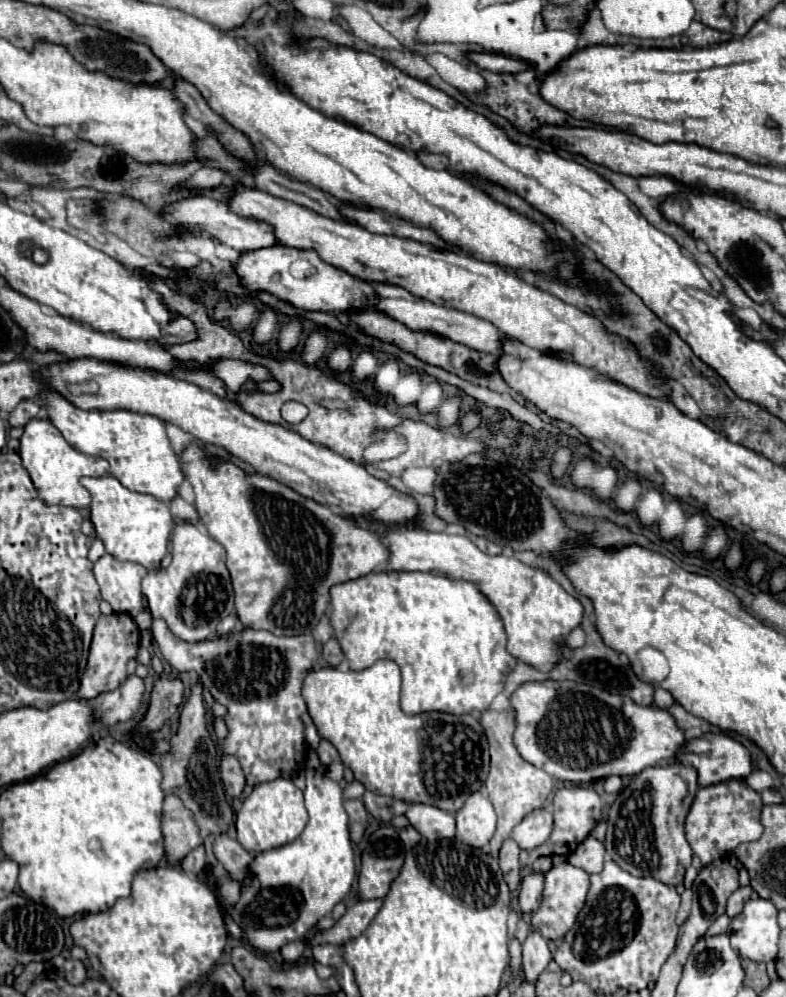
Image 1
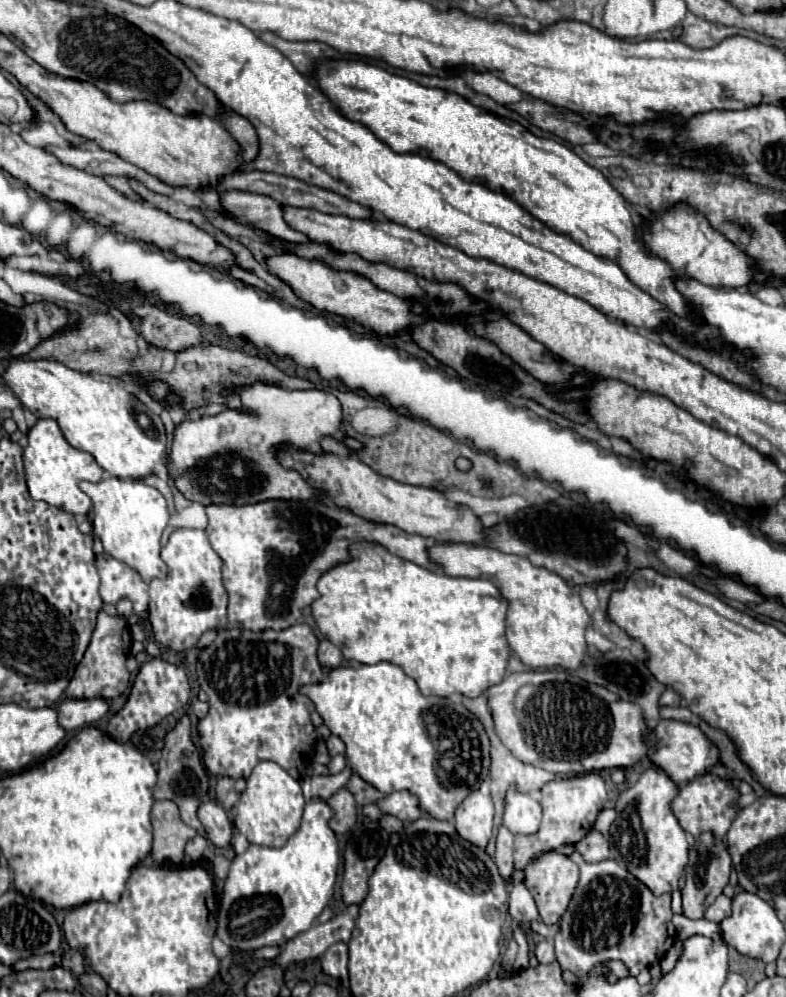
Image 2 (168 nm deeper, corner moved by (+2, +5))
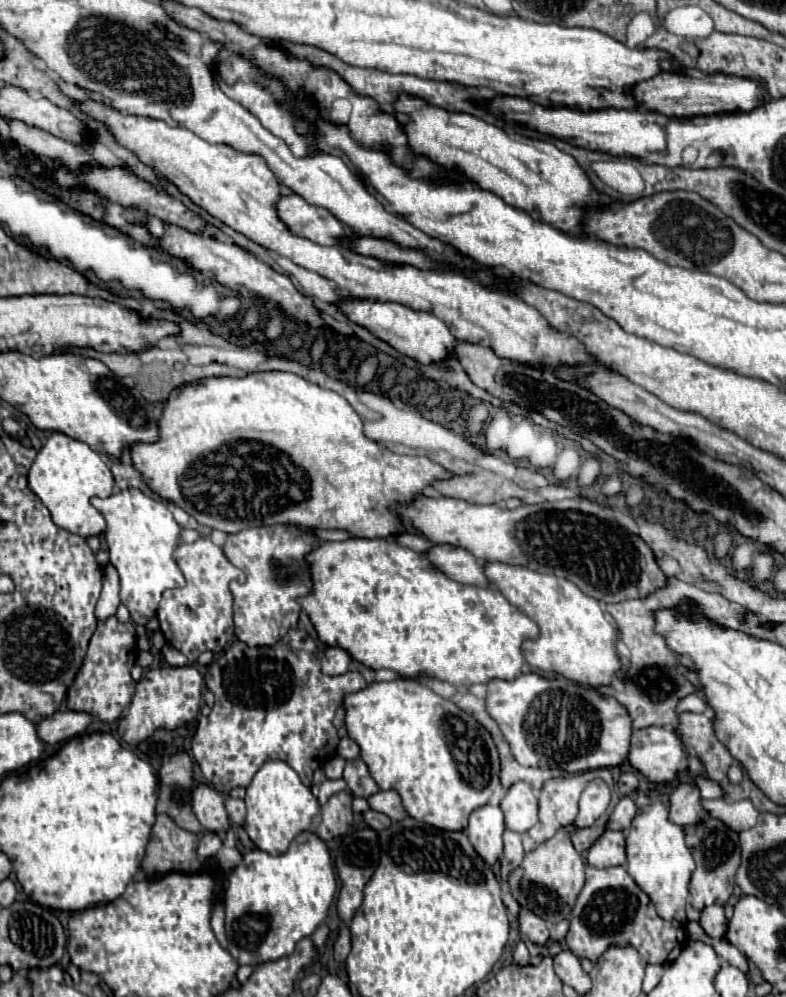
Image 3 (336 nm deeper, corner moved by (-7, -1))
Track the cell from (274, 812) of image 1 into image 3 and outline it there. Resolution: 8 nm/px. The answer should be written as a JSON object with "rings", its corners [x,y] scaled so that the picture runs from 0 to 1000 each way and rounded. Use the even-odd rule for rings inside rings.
{"rings":[[[341,762],[326,774],[318,788],[313,790],[313,835],[326,851],[356,859],[366,853],[369,845],[387,832],[394,830],[399,816],[405,814],[407,806],[379,780],[379,776],[359,762]]]}

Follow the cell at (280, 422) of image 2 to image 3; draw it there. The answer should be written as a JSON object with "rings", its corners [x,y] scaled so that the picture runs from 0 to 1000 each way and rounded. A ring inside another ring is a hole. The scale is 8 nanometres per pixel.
{"rings":[[[323,373],[310,379],[265,379],[224,389],[224,393],[219,393],[211,403],[211,411],[204,421],[204,441],[198,445],[173,445],[173,449],[165,449],[165,457],[173,471],[178,471],[183,483],[198,495],[226,506],[254,526],[265,530],[277,530],[282,534],[305,534],[310,530],[331,526],[382,526],[384,530],[435,530],[455,540],[499,540],[509,534],[509,524],[496,514],[496,510],[504,504],[519,504],[529,499],[529,495],[537,489],[547,487],[552,481],[573,477],[570,471],[560,469],[542,457],[509,457],[466,439],[461,433],[461,421],[440,403],[440,399],[369,373]]]}

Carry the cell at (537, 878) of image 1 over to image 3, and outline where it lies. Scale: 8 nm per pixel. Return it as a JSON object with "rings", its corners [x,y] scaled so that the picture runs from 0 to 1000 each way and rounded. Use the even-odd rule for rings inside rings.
{"rings":[[[664,911],[662,919],[659,919],[659,927],[662,927],[662,933],[672,939],[674,945],[692,947],[697,943],[697,929],[695,929],[695,925],[687,919],[682,919],[679,915]]]}

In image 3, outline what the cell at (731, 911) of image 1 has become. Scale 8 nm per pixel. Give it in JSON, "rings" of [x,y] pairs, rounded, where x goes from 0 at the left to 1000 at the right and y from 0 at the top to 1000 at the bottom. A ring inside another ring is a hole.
{"rings":[[[911,907],[911,909],[896,911],[893,919],[891,919],[891,927],[901,939],[919,941],[924,935],[924,927],[926,927],[926,921],[921,919],[921,909]]]}

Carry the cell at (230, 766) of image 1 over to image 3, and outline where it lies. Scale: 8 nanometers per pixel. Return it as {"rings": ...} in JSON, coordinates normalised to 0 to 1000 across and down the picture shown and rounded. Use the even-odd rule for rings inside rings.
{"rings":[[[290,800],[288,802],[288,812],[293,816],[293,822],[300,826],[308,826],[313,820],[313,806],[305,800]]]}

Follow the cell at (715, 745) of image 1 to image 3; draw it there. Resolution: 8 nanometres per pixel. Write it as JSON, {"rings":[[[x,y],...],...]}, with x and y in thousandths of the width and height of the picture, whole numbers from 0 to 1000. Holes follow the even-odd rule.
{"rings":[[[842,728],[807,732],[799,762],[830,784],[855,784],[878,764],[865,734]]]}

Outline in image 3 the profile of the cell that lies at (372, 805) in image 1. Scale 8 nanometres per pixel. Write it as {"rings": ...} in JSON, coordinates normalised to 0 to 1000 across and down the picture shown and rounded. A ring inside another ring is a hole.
{"rings":[[[455,760],[455,762],[443,762],[440,770],[438,770],[438,782],[443,784],[443,792],[448,794],[448,798],[453,800],[471,800],[478,794],[483,794],[483,790],[478,788],[478,784],[473,782],[466,766]]]}

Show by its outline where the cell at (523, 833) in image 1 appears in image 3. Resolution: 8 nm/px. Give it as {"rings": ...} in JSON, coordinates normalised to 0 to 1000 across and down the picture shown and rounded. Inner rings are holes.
{"rings":[[[667,784],[651,786],[636,804],[636,810],[641,814],[644,830],[654,835],[672,835],[684,824],[684,798]]]}

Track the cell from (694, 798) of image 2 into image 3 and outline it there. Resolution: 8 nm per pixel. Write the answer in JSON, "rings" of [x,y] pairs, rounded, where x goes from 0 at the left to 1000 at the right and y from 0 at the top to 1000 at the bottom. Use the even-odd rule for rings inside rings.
{"rings":[[[863,786],[852,798],[852,822],[865,828],[880,828],[903,820],[893,808],[893,798],[883,786]]]}

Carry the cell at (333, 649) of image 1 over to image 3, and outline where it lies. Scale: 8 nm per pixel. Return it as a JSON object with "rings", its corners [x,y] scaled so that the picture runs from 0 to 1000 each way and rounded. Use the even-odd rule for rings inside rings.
{"rings":[[[417,650],[412,654],[412,660],[410,660],[410,674],[420,676],[420,678],[438,676],[438,674],[443,674],[443,666],[445,666],[445,658],[440,652]]]}

